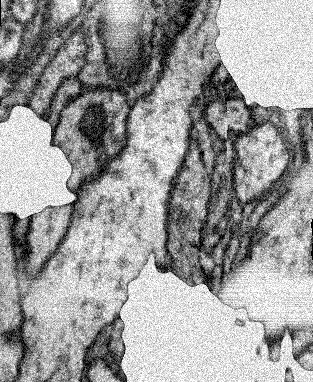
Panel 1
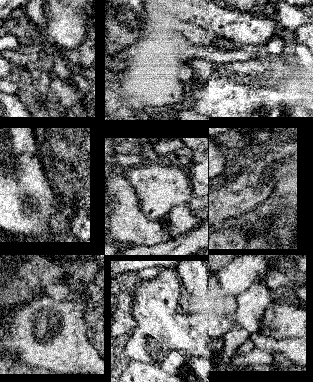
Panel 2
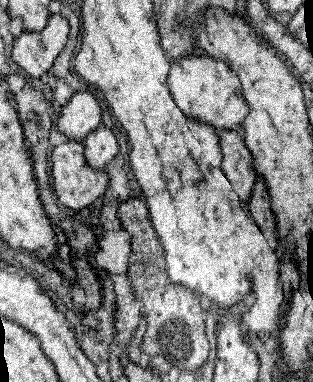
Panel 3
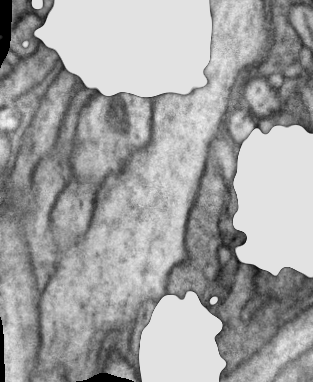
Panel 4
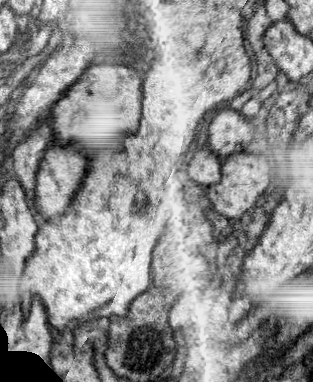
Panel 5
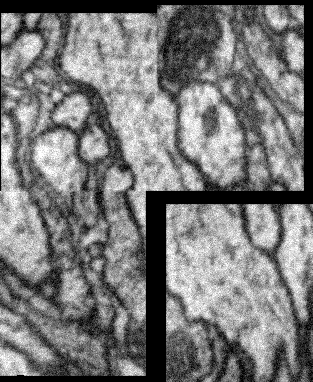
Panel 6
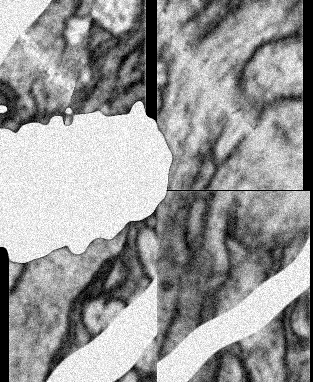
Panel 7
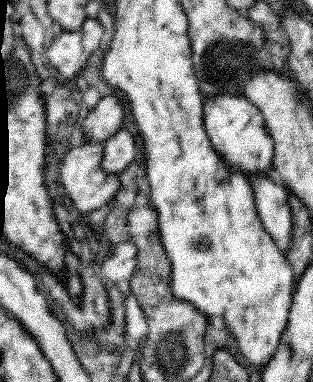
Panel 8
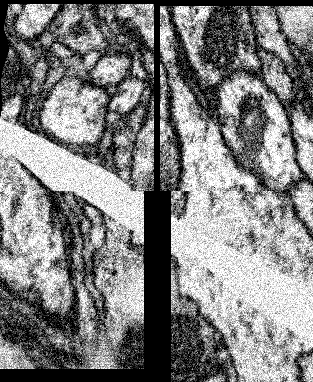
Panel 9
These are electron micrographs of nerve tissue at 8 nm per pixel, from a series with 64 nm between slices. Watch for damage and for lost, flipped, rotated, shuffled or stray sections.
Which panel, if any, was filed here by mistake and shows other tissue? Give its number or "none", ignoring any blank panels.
2

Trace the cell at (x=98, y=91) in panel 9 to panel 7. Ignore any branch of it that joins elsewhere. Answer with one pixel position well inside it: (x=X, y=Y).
(x=114, y=10)

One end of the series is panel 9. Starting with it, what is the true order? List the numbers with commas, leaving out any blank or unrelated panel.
9, 1, 4, 6, 5, 8, 3, 7

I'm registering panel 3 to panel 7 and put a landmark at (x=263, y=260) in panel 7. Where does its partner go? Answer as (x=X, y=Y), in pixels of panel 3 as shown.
(x=218, y=311)

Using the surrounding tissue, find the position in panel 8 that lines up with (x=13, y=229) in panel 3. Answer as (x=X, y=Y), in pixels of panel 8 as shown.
(x=16, y=222)

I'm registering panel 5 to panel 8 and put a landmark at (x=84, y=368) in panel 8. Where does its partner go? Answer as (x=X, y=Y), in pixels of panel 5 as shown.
(x=229, y=369)

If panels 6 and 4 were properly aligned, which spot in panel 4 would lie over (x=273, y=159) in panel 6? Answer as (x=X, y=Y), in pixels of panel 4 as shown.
(x=49, y=141)

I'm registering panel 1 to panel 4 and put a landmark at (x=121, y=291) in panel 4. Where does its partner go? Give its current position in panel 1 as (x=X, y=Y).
(x=100, y=286)

